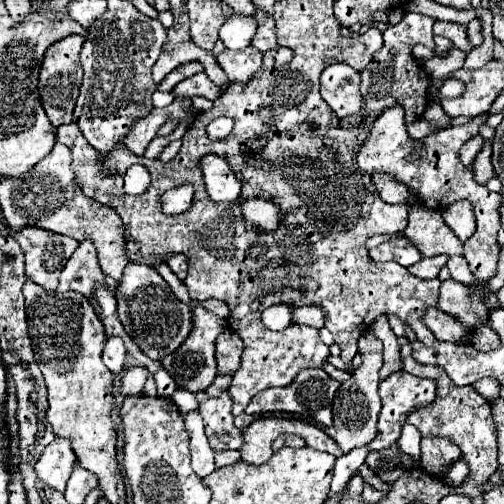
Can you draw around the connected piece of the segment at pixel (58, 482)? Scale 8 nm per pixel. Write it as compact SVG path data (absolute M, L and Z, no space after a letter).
M56 438L54 442L50 442L44 448L42 456L34 464L34 474L42 482L46 482L48 486L64 492L66 480L70 478L74 462L76 462L76 456L70 448L70 442L62 440L62 438Z

